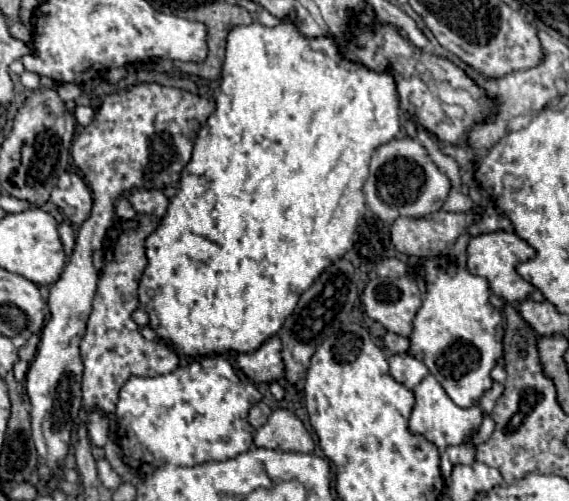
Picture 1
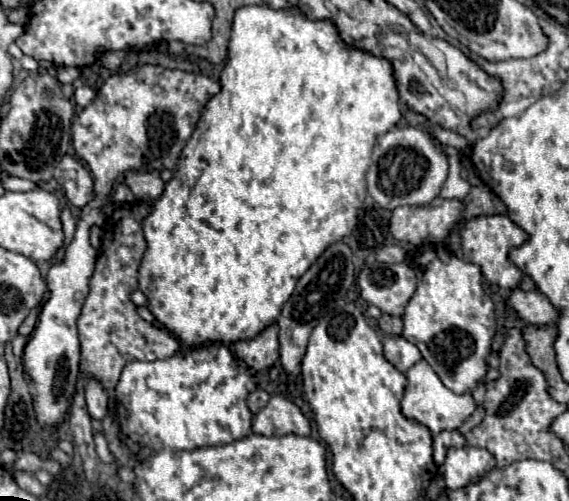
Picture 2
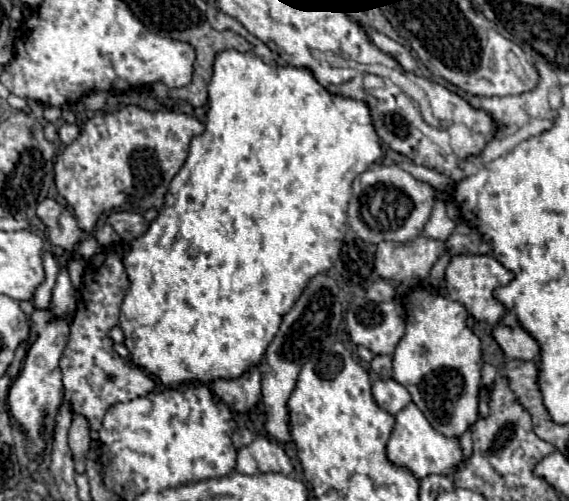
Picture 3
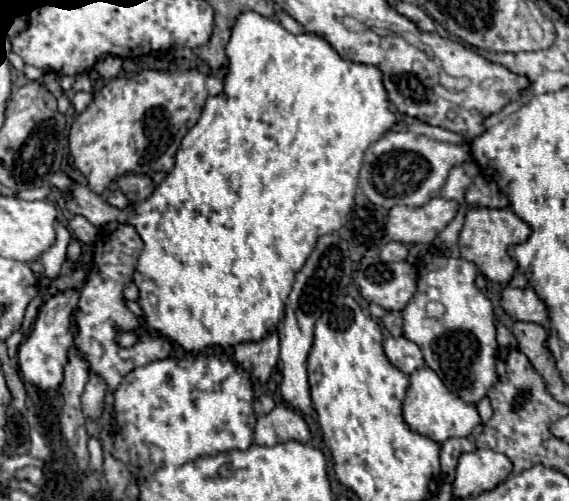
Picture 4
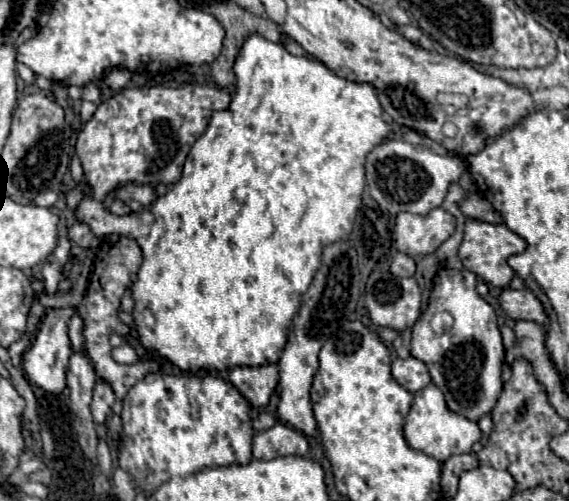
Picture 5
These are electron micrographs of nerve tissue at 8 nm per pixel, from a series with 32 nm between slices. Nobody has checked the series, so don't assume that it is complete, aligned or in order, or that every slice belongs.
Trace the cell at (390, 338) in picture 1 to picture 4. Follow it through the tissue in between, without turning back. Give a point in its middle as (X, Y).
(393, 321)

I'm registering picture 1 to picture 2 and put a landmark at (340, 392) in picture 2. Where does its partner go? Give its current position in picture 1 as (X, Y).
(344, 411)

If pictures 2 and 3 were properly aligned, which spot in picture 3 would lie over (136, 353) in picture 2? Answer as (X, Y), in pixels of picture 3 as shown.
(118, 392)

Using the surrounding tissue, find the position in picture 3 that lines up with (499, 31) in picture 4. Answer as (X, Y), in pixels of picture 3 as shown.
(485, 73)

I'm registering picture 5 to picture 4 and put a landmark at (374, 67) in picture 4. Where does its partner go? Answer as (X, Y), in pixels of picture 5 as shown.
(369, 83)

